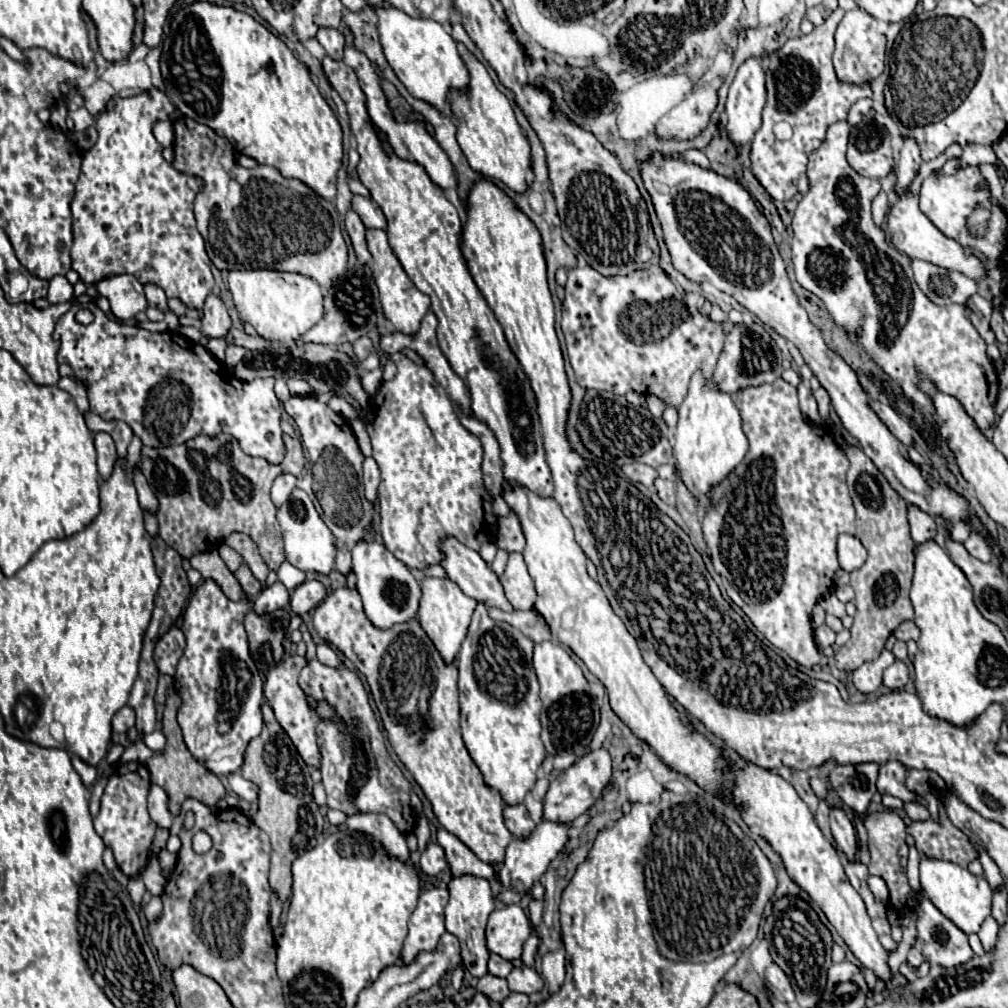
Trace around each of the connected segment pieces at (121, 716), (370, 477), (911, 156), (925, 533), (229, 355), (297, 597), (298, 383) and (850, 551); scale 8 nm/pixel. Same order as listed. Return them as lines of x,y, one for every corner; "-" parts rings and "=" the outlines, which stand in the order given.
125,705
125,707
119,709
119,711
115,713
115,717
113,717
113,731
125,733
125,731
129,731
131,727
135,727
135,711
133,711
129,705
=
365,457
365,461
363,461
363,483
365,483
365,497
369,497
369,501
375,501
379,481
381,481
381,473
379,473
375,459
=
905,139
901,155
899,155
899,161
897,161
897,169
895,169
895,175
897,175
897,179
895,179
895,193
903,193
903,191
909,189
909,185
913,183
921,163
923,163
923,159
919,155
917,143
=
909,505
909,525
911,525
911,537
919,545
935,539
935,535
937,535
937,525
935,525
933,517
923,513
915,505
=
229,345
229,349
225,351
225,365
227,365
227,367
235,367
235,365
243,361
245,353
247,353
247,349
=
307,579
305,583
301,583
293,595
291,595
291,611
295,615
305,615
311,609
315,609
323,599
327,597
327,589
323,587
323,583
315,581
315,579
=
293,377
285,380
291,395
298,395
305,397
309,395
312,390
307,381
299,379
299,377
=
847,533
839,535
837,555
839,555
839,565
843,571
855,571
867,559
867,551
861,545
861,541
855,535
847,535

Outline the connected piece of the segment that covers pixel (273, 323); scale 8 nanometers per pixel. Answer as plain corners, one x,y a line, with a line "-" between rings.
269,269
233,271
229,273
227,287
233,295
233,303
241,315
241,321
251,323
267,341
295,343
323,317
321,287
313,279
301,277
297,273
277,273

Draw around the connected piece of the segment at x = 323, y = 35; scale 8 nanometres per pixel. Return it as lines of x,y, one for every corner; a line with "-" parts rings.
321,29
321,33
317,33
317,41
325,49
327,57
331,57
335,61
341,61
343,59
345,39
343,39
343,33
341,31
337,31
337,29

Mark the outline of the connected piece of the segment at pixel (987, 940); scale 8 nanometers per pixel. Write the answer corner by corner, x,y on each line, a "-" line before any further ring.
987,917
987,919
983,921
983,925
981,925
981,929
979,929
977,935
979,935
985,951
993,949
993,941
997,939
997,921
995,921
993,917

